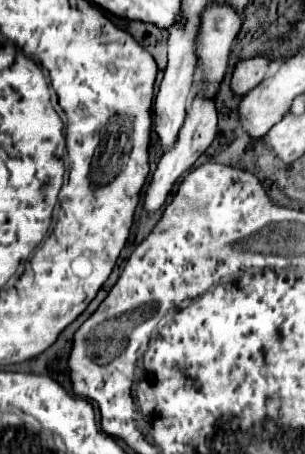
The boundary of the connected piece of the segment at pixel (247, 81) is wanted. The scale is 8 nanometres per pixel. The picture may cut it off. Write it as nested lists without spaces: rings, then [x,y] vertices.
[[[252,57],[252,59],[240,61],[232,75],[232,83],[230,83],[232,91],[238,95],[246,95],[264,79],[270,63],[272,63],[270,57]]]

